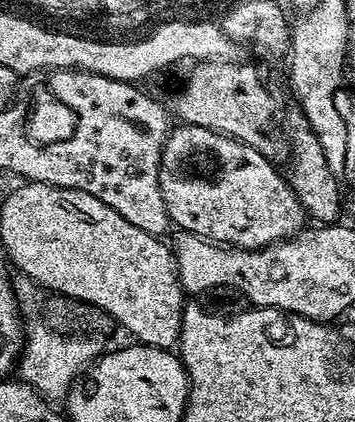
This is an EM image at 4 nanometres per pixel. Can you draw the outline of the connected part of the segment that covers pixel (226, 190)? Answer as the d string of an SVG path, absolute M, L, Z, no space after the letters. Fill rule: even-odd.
M183 123L171 131L170 137L166 140L166 145L162 151L160 160L160 190L164 194L164 206L168 206L168 214L171 221L181 231L191 232L197 236L203 236L205 240L213 240L216 244L224 244L231 248L266 248L269 244L278 244L282 240L288 240L291 236L298 235L307 227L308 217L302 208L302 203L296 198L296 194L291 190L287 177L277 172L272 161L264 154L258 153L250 145L238 141L224 133L214 132L212 129L205 129L204 126L196 126Z

